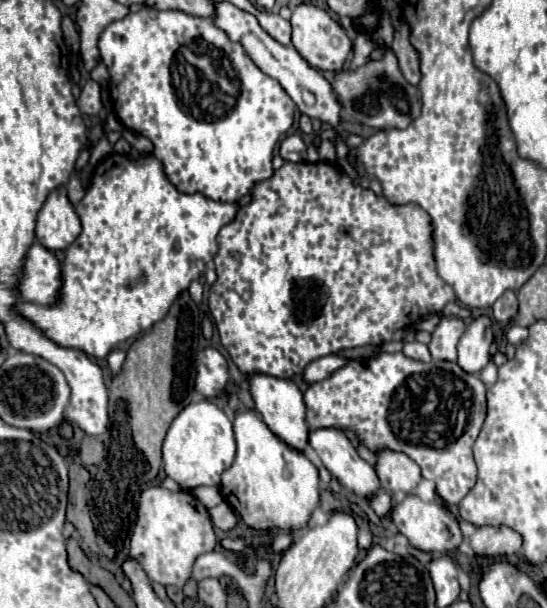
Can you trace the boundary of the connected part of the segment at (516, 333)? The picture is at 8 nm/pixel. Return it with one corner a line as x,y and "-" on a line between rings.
512,325
506,333
506,339
510,345
522,345
526,339
528,339
528,329
526,327
520,327
520,325

